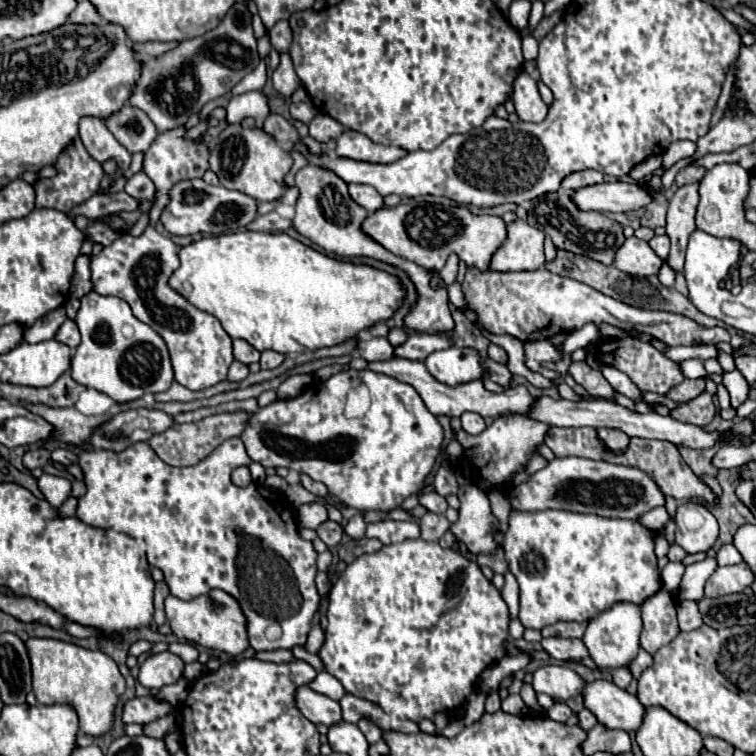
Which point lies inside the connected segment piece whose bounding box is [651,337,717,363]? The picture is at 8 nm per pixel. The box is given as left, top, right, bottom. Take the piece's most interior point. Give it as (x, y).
(680, 353)

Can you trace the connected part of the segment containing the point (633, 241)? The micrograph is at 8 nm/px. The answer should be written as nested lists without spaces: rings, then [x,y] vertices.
[[[637,237],[625,239],[625,243],[617,249],[613,265],[629,275],[649,277],[657,275],[663,259],[655,255],[655,251],[649,247],[647,241],[641,241]]]

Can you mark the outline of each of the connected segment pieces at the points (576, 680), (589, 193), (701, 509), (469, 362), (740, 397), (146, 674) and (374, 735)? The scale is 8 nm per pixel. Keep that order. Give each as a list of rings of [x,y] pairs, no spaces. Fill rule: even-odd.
[[[543,665],[533,673],[533,689],[547,693],[555,701],[567,701],[581,693],[583,679],[567,665]]]
[[[599,183],[589,185],[573,193],[573,201],[583,211],[613,211],[613,213],[629,213],[641,207],[647,207],[653,201],[651,189],[639,185],[639,183]]]
[[[687,501],[679,505],[673,521],[675,521],[675,543],[683,547],[687,553],[707,551],[709,547],[713,547],[719,535],[717,519],[701,503]]]
[[[447,347],[441,351],[433,351],[425,361],[427,371],[445,385],[461,385],[469,383],[477,377],[485,375],[485,369],[481,365],[481,359],[475,349],[467,347]]]
[[[739,369],[723,371],[723,385],[731,395],[731,405],[739,407],[747,399],[747,379]]]
[[[171,651],[149,655],[139,665],[139,683],[147,689],[161,689],[165,685],[175,683],[183,675],[183,661],[181,657],[173,655]]]
[[[361,717],[359,719],[359,729],[361,729],[361,733],[365,735],[365,739],[369,741],[369,743],[377,743],[379,739],[381,739],[381,729],[371,721],[371,719],[367,719],[367,717]]]

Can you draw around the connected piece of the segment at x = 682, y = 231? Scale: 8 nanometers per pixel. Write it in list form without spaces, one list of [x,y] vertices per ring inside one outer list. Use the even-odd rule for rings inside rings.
[[[685,185],[681,187],[673,199],[669,201],[667,211],[667,235],[671,239],[671,253],[667,257],[669,265],[675,271],[683,271],[685,261],[685,247],[689,241],[689,235],[697,229],[695,227],[695,211],[697,211],[697,185]]]

